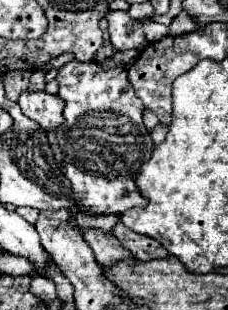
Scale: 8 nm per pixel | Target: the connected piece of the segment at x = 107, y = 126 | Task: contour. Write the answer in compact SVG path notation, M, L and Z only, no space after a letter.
M71 61L59 69L59 97L65 101L65 125L61 129L51 129L49 145L55 153L55 161L63 175L71 181L73 201L79 211L89 215L123 215L131 207L145 207L147 201L139 195L135 179L141 165L153 153L153 141L143 125L143 103L135 95L131 83L127 83L127 71L121 67L101 69L95 61Z

